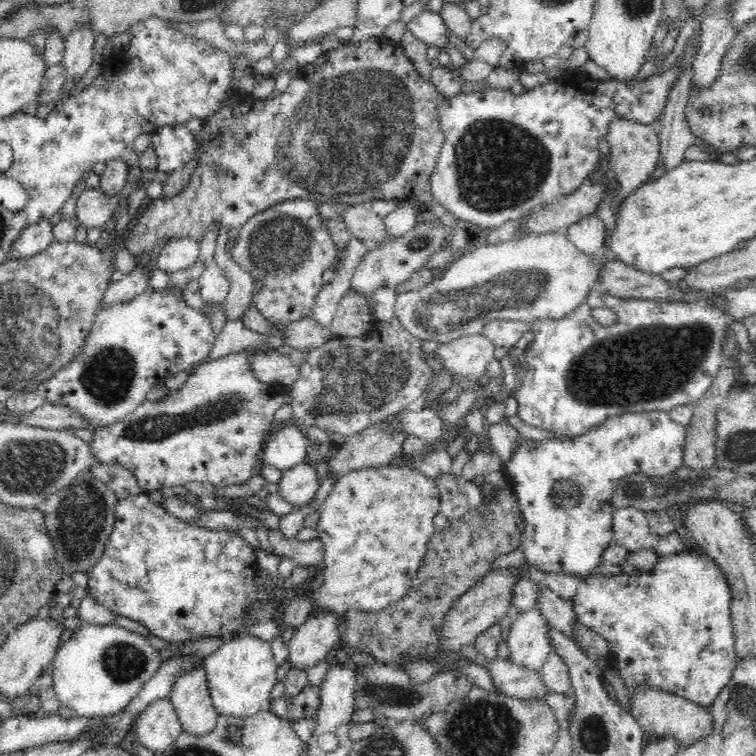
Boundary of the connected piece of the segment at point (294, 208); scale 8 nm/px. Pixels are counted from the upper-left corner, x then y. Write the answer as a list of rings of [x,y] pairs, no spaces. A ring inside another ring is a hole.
[[[308,198],[284,200],[251,216],[239,227],[238,237],[229,251],[234,262],[252,276],[253,282],[262,283],[260,291],[254,291],[250,307],[258,309],[264,319],[273,325],[282,326],[311,316],[316,296],[325,285],[324,272],[334,269],[342,255],[330,235],[330,229],[322,222],[317,204]]]

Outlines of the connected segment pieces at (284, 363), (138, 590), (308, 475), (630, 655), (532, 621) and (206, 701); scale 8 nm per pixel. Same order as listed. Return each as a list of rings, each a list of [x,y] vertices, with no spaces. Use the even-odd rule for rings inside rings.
[[[276,350],[258,351],[258,354],[254,354],[250,362],[250,371],[262,383],[290,386],[296,380],[300,380],[300,366],[295,366],[288,355],[283,356]]]
[[[144,491],[139,492],[137,495],[129,495],[126,498],[117,498],[117,503],[115,504],[115,521],[113,524],[113,531],[110,533],[109,540],[106,543],[104,552],[100,557],[100,560],[96,564],[92,565],[87,572],[88,575],[88,586],[87,594],[89,594],[94,600],[97,600],[104,608],[108,608],[114,614],[121,614],[122,616],[128,616],[138,623],[144,625],[146,630],[150,630],[150,634],[161,638],[162,640],[167,640],[168,642],[189,642],[190,639],[195,637],[218,637],[226,636],[227,634],[232,634],[232,632],[238,632],[245,630],[246,626],[250,626],[256,622],[244,623],[242,621],[242,615],[248,606],[252,606],[252,603],[256,600],[262,598],[269,598],[271,591],[276,588],[272,580],[269,584],[269,591],[262,591],[261,587],[257,588],[255,586],[260,586],[257,584],[256,579],[260,572],[260,567],[256,561],[257,549],[252,549],[242,537],[239,535],[240,530],[212,530],[206,529],[202,526],[196,524],[190,524],[180,518],[172,515],[172,513],[166,511],[162,505],[153,502],[147,496]]]
[[[304,462],[281,470],[281,473],[282,476],[277,483],[280,496],[295,508],[312,500],[321,485],[316,469]]]
[[[704,552],[660,557],[654,568],[645,573],[628,575],[616,571],[608,576],[593,573],[582,579],[572,601],[578,622],[607,640],[612,654],[605,667],[618,670],[628,692],[636,692],[642,686],[659,688],[709,707],[730,680],[739,659],[730,618],[728,579]]]
[[[539,608],[516,615],[506,641],[509,660],[528,672],[539,672],[553,651],[548,638],[549,628],[550,624]]]
[[[203,659],[192,670],[182,670],[174,682],[169,698],[180,719],[183,732],[210,734],[219,716],[207,685]]]

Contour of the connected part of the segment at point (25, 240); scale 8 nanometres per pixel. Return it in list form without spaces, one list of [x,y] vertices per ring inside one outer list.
[[[49,219],[40,220],[24,228],[14,239],[10,253],[21,258],[32,256],[48,248],[54,240],[53,226]]]

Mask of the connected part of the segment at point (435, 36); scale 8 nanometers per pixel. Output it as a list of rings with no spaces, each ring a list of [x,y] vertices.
[[[426,9],[407,23],[407,28],[418,40],[429,47],[435,46],[439,48],[442,54],[446,54],[446,47],[449,45],[449,28],[440,16],[440,12],[432,12]]]

